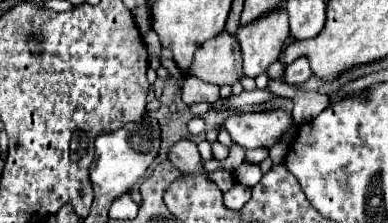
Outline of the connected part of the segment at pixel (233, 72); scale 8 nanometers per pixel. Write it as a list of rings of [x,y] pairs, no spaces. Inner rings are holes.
[[[223,31],[207,41],[195,53],[195,69],[191,69],[191,75],[215,85],[237,83],[245,75],[237,37]]]

